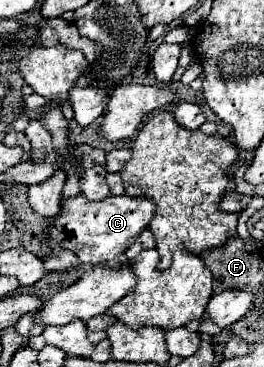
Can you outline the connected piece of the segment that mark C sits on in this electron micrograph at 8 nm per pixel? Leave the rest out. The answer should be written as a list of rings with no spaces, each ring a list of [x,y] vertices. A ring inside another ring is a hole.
[[[73,196],[61,208],[61,214],[51,222],[49,236],[53,240],[63,240],[63,248],[73,250],[79,256],[81,264],[99,266],[121,256],[129,246],[133,246],[153,216],[155,204],[149,198],[109,196],[101,202],[91,202],[85,196]]]

